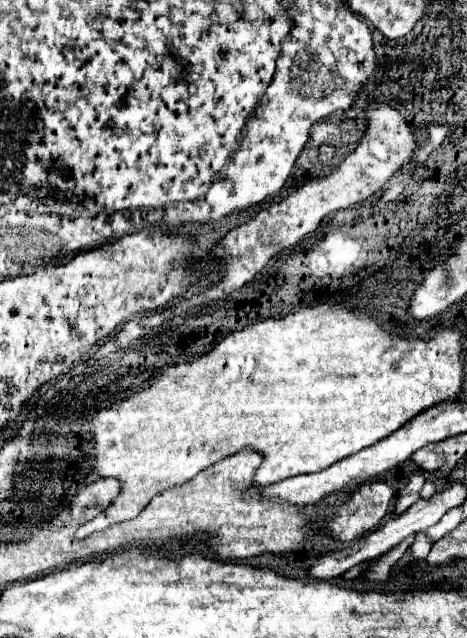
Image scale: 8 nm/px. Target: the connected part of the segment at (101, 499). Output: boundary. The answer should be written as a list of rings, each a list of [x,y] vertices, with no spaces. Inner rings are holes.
[[[100,478],[90,486],[82,486],[74,500],[78,506],[96,506],[94,514],[98,516],[100,514],[98,510],[106,510],[106,506],[114,502],[118,490],[120,490],[120,482],[116,478]]]

